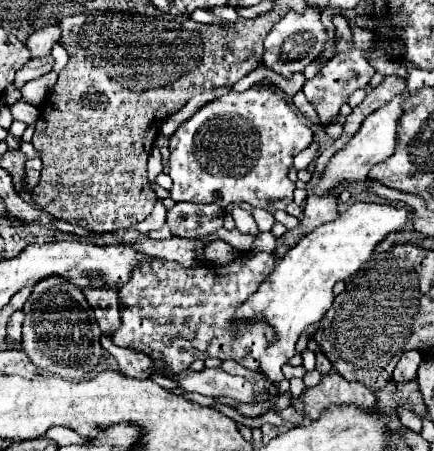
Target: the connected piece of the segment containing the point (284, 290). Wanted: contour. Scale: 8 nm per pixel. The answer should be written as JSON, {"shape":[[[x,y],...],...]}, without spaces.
{"shape":[[[355,202],[337,220],[325,222],[311,234],[305,234],[297,246],[293,246],[267,276],[263,286],[243,302],[235,312],[235,318],[253,320],[265,318],[277,330],[277,342],[267,348],[265,358],[261,358],[261,372],[273,380],[283,380],[283,364],[295,356],[295,342],[309,324],[317,324],[335,298],[333,286],[339,280],[351,278],[373,254],[375,246],[383,242],[391,232],[399,232],[409,218],[409,208],[379,204],[379,202]]]}

